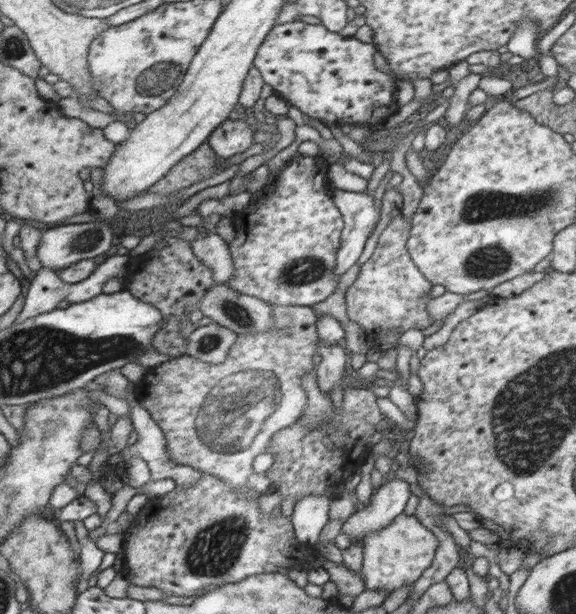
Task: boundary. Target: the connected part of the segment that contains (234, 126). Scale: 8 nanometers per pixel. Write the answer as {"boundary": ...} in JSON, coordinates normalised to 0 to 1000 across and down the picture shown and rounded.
{"boundary":[[[392,197],[384,208],[372,210],[361,233],[378,254],[396,259],[427,246],[439,235],[441,213],[427,197]]]}

